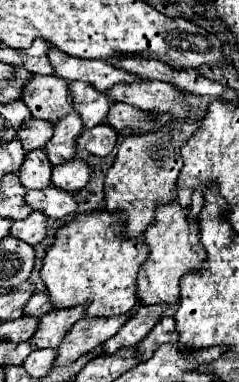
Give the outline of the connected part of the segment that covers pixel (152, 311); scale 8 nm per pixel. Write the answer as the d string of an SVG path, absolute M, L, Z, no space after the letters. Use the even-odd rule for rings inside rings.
M166 304L160 306L136 306L132 318L110 338L104 342L104 352L110 354L110 352L116 352L120 348L126 348L126 346L134 346L138 342L142 342L148 332L160 322L162 314L166 310Z

